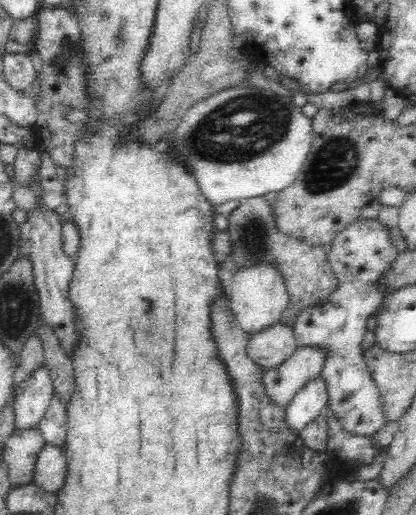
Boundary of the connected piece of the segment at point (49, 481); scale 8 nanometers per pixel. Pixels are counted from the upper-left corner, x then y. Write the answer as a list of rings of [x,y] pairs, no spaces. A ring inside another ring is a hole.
[[[46,443],[37,454],[33,482],[44,492],[56,494],[64,486],[66,469],[64,450]]]

